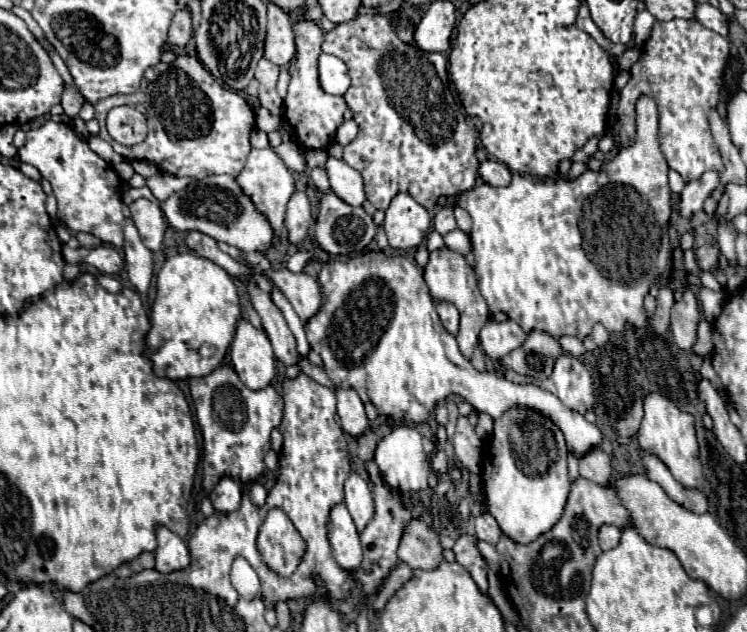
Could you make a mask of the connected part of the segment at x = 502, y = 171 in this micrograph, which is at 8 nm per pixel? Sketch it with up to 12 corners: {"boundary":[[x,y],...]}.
{"boundary":[[488,159],[480,165],[480,177],[494,187],[512,181],[504,163]]}

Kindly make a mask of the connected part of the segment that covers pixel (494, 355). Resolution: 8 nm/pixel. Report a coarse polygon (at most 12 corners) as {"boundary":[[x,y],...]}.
{"boundary":[[512,319],[488,321],[480,345],[494,361],[518,349],[526,333]]}

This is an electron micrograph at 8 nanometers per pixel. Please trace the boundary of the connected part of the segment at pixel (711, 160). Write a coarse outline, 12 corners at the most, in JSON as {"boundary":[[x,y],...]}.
{"boundary":[[656,21],[618,103],[632,145],[640,95],[688,183],[724,171],[710,133],[730,51],[698,21]]}

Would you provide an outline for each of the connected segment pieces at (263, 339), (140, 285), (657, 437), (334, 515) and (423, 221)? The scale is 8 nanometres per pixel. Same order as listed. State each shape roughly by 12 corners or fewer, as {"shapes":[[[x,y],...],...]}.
{"shapes":[[[238,321],[230,359],[250,389],[268,387],[276,361],[264,329]],[[134,223],[124,227],[123,252],[130,283],[148,293],[154,273]],[[650,393],[636,435],[688,489],[702,489],[694,417]],[[344,503],[330,511],[328,541],[344,571],[362,563],[356,525]],[[410,195],[386,209],[392,249],[414,249],[430,231],[430,215]]]}

